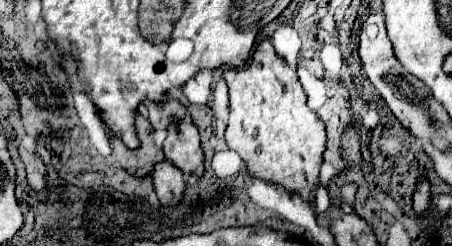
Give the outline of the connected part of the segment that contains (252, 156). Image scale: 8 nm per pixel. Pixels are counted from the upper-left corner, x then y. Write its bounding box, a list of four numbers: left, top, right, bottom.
[224,40,326,204]

